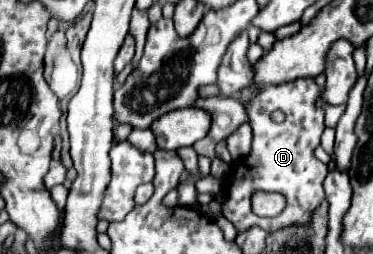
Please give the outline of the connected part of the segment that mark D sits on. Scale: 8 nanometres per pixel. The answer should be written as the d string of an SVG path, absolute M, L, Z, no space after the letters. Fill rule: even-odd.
M337 39L331 45L331 49L327 51L327 65L325 65L327 73L325 87L319 87L311 77L291 81L289 85L273 85L269 89L261 89L245 107L249 123L253 127L253 149L247 157L233 161L225 185L227 199L223 203L223 215L235 225L239 233L247 231L249 227L261 227L267 233L273 233L285 227L303 227L311 223L313 211L325 199L323 179L327 175L327 165L313 155L315 147L319 147L319 137L325 129L323 107L319 105L319 101L327 105L345 103L349 89L357 81L353 51L355 45L347 39ZM277 109L285 113L283 123L273 123L269 117ZM255 191L283 193L287 199L285 211L273 219L257 217L251 211L251 195Z

